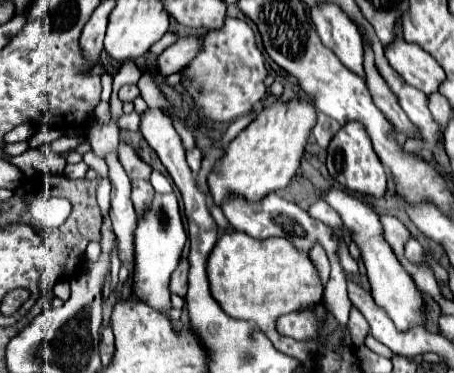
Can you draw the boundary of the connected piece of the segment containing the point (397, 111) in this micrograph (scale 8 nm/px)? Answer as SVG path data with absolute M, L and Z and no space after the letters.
M366 29L360 31L362 33L362 43L364 43L364 73L366 73L366 83L368 89L372 93L372 99L376 103L376 107L390 119L390 123L396 127L396 131L404 131L408 137L420 137L418 129L410 123L410 119L406 117L406 113L398 107L398 101L394 99L394 93L390 91L390 87L386 85L384 77L380 75L376 63L374 63L374 51L372 51L372 43L366 39Z

